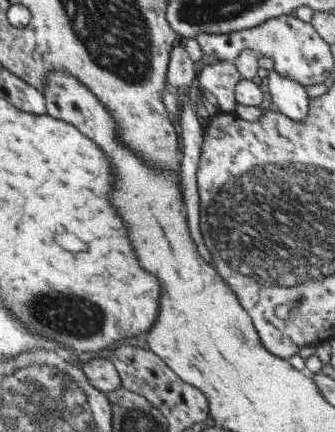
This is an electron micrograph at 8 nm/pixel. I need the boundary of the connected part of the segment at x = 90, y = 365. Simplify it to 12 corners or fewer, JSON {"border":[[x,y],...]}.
{"border":[[86,357],[80,369],[104,394],[121,386],[108,357]]}

